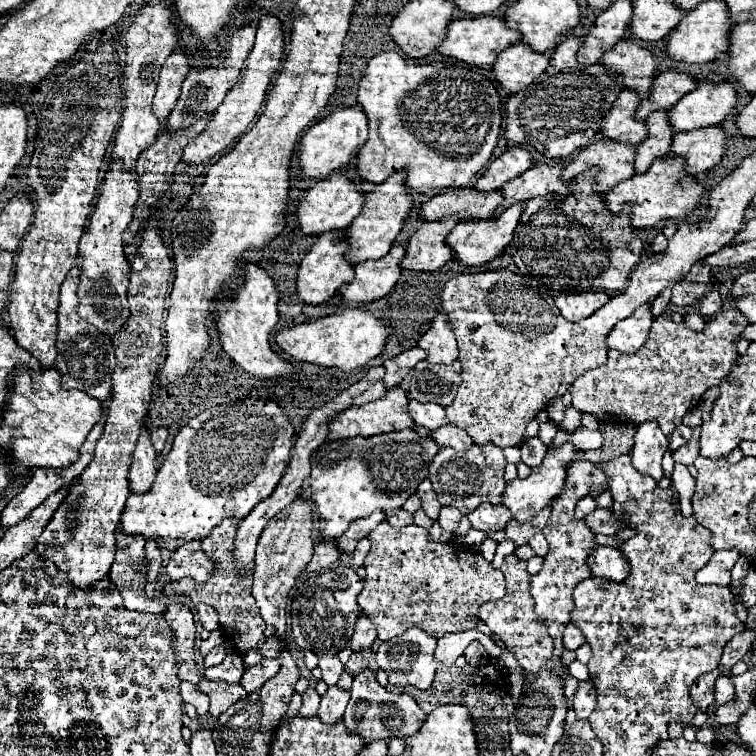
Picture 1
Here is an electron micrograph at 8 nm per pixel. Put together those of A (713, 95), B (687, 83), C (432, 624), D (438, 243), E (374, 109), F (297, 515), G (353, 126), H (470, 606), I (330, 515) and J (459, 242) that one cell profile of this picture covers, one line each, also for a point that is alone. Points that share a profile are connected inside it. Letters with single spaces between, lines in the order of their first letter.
A
B
C H
D
E
F
G
I
J

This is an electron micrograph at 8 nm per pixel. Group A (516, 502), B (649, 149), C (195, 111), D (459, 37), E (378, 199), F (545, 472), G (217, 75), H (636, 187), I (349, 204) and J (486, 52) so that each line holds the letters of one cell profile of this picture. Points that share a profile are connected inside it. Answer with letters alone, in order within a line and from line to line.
A F
B
C G
D J
E
H
I

